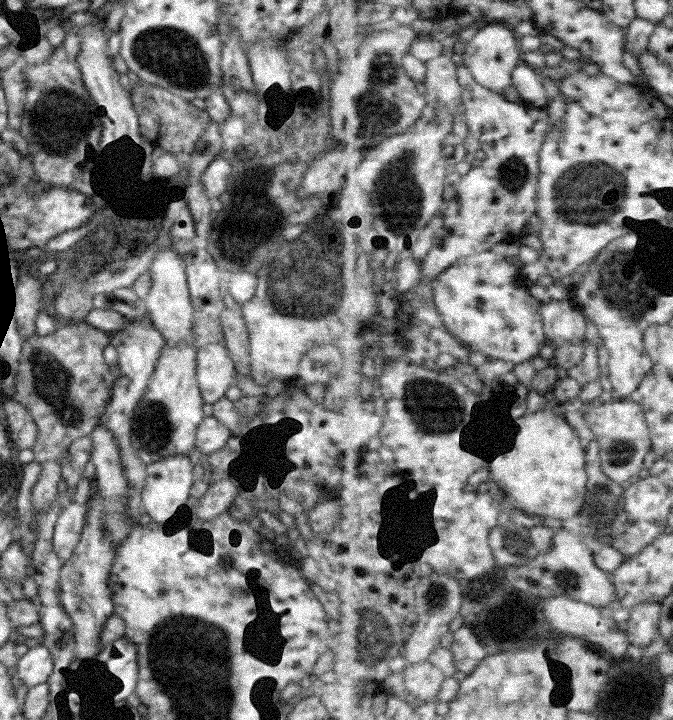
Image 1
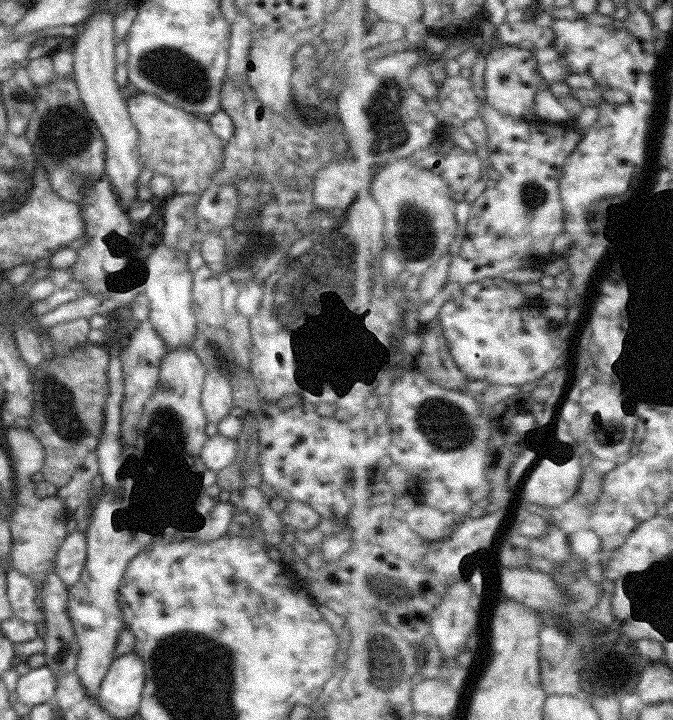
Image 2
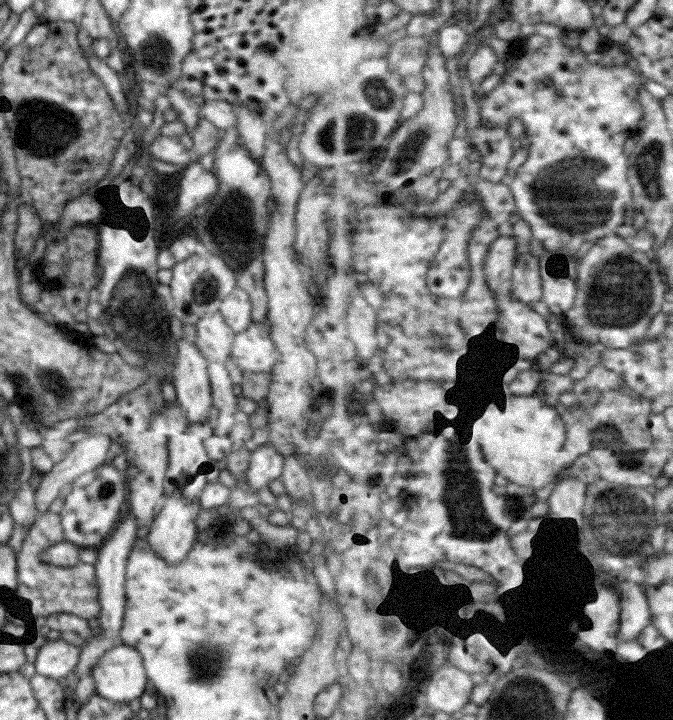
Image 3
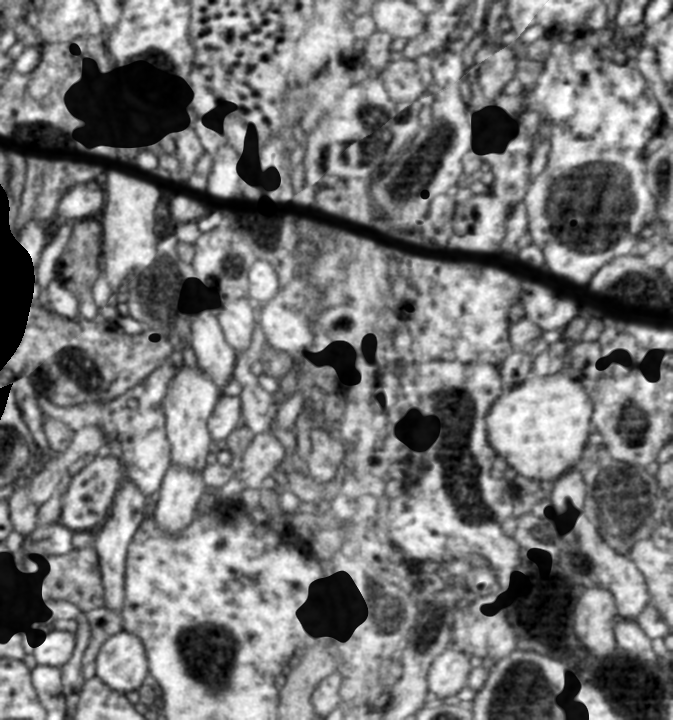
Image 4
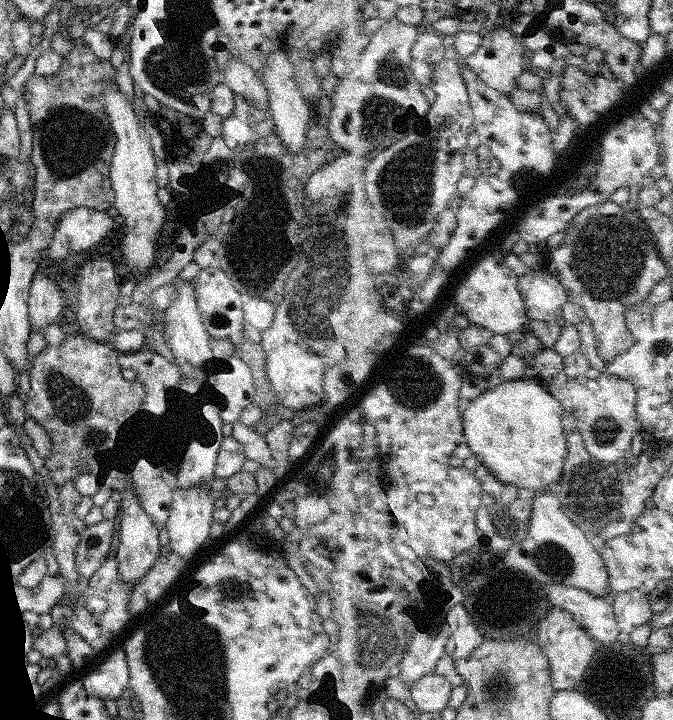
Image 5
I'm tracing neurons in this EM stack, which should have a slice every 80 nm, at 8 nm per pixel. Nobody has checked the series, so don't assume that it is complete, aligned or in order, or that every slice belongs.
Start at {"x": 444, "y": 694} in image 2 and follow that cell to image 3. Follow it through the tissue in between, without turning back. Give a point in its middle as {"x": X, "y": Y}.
{"x": 451, "y": 690}

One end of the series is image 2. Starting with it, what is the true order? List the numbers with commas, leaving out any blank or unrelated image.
2, 1, 5, 4, 3

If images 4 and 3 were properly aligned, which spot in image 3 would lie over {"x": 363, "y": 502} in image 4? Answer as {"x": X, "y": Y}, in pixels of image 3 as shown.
{"x": 362, "y": 518}

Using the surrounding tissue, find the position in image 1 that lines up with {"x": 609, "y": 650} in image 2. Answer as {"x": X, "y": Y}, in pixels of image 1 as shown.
{"x": 630, "y": 673}

